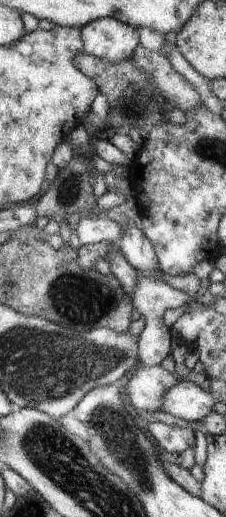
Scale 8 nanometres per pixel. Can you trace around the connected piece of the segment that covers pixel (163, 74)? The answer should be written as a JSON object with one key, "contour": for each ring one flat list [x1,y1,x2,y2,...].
{"contour":[[140,45,132,58,138,67,142,67,144,71,148,71,150,77,154,77,160,93,172,107,177,107,183,112,204,107,198,89,184,77,184,74,174,69,170,59,162,52,150,51]]}

